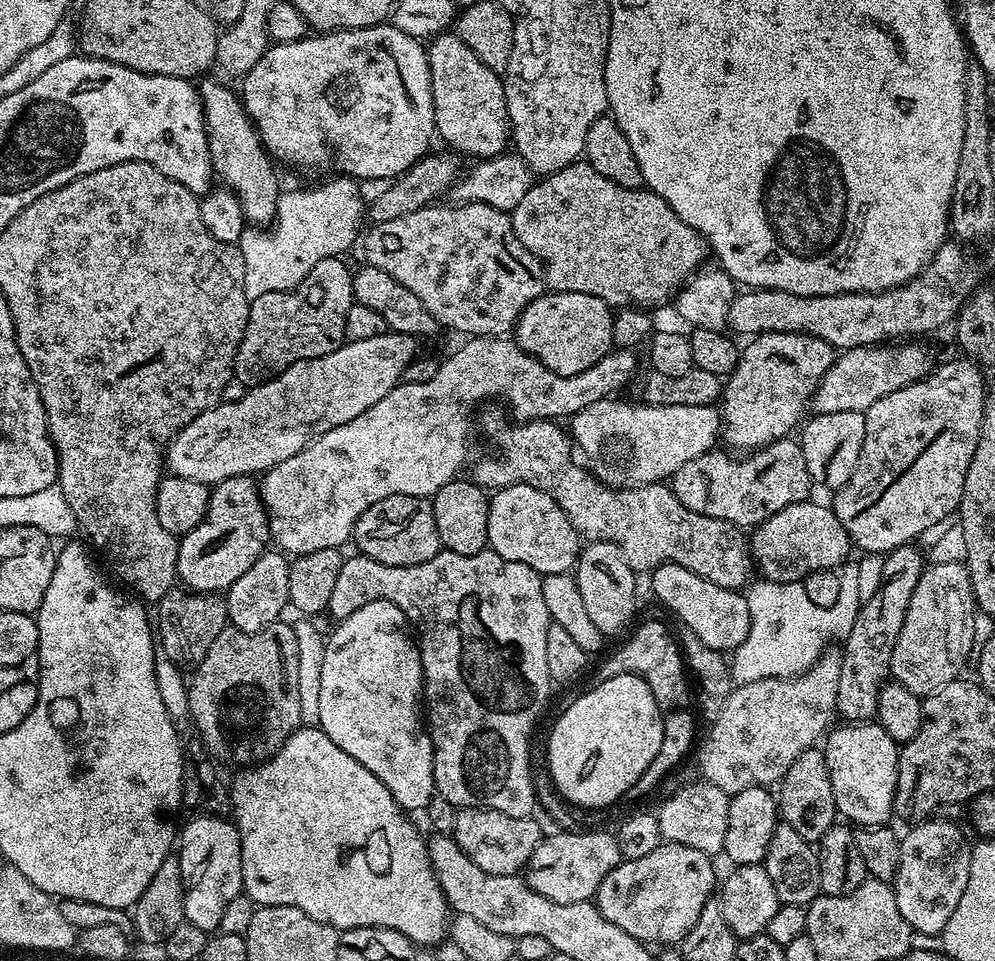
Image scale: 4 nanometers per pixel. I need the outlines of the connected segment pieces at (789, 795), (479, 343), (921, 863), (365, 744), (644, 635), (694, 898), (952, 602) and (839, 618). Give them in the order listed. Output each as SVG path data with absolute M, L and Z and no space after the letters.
M813 746L798 754L794 766L786 770L786 774L778 781L778 816L785 824L789 824L792 829L810 845L819 845L820 840L830 830L832 825L837 823L838 813L834 802L834 786L830 786L830 770L826 770L826 758L819 747Z
M477 336L468 338L463 341L465 344L453 354L447 361L441 363L438 374L434 374L434 378L430 378L430 382L414 382L413 384L405 384L403 382L397 384L394 390L390 390L386 394L386 398L382 398L382 402L374 402L374 406L370 406L370 410L366 410L362 414L358 414L358 418L354 418L354 422L346 422L346 426L334 426L334 430L330 430L326 434L322 434L314 442L310 442L298 454L294 454L294 458L286 458L286 462L278 462L278 466L274 466L269 472L263 473L262 479L259 481L260 497L264 503L264 509L268 515L268 531L271 539L274 541L275 547L279 551L287 554L289 557L305 556L312 554L314 550L326 550L327 548L340 548L347 545L352 538L352 527L358 522L358 518L370 506L374 506L374 502L382 502L382 498L390 498L398 494L410 494L411 496L426 496L433 497L438 490L442 490L442 486L446 486L446 482L457 479L461 475L460 472L469 463L468 455L472 452L472 440L468 437L468 419L477 411L476 404L483 405L484 399L487 396L497 396L500 400L505 400L508 403L507 411L511 413L517 421L525 420L555 420L559 421L560 416L571 418L577 416L582 410L586 410L594 402L611 397L628 379L632 376L632 371L636 368L637 353L632 350L612 350L607 356L598 361L594 366L590 366L590 370L582 370L577 376L559 376L556 372L551 372L549 368L544 366L542 362L538 362L538 358L534 358L528 352L523 352L519 344L512 338L489 338L486 336Z
M940 818L913 823L909 827L912 829L903 833L894 887L898 910L902 910L902 918L906 918L912 931L939 936L968 885L973 845L968 844L963 830L954 821L936 819Z
M389 600L366 602L335 627L324 646L318 726L334 746L366 766L405 812L427 809L437 791L432 737L422 719L424 667L402 610Z
M648 620L617 652L610 652L603 657L605 660L601 662L600 669L596 672L597 681L609 680L615 676L640 676L646 682L646 686L650 686L661 709L684 710L689 707L690 676L686 671L684 653L674 632L666 625L659 624L656 620Z
M663 842L645 857L637 860L621 859L620 865L610 870L606 878L602 878L602 886L598 886L594 897L595 906L604 918L614 922L614 926L622 926L626 934L649 945L679 945L694 926L694 922L698 922L698 914L702 914L702 906L706 906L706 902L713 899L717 891L718 876L716 880L716 868L712 863L714 863L713 857L707 856L702 850Z
M956 560L929 563L925 567L918 578L918 586L914 586L910 606L906 608L902 634L898 634L898 642L894 642L894 654L890 658L891 679L921 698L957 679L961 675L960 667L967 662L971 652L973 655L977 643L978 609L972 599L970 574L967 567Z
M868 554L863 559L860 565L850 558L840 566L838 571L842 594L834 606L828 608L815 605L807 597L801 581L753 581L746 590L747 605L750 607L750 634L742 646L733 651L730 660L733 681L749 684L770 677L800 676L823 656L829 647L829 640L838 642L848 636L864 598L872 596L880 585L884 569L883 559L879 555Z

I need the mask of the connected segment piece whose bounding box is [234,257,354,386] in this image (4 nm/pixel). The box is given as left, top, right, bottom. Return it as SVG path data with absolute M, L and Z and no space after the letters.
M328 257L305 276L305 280L293 291L263 294L254 298L248 306L248 321L242 334L242 342L238 346L234 376L245 386L255 386L263 381L271 380L279 372L285 372L289 366L299 360L322 358L334 350L338 350L346 341L346 318L350 314L350 306L354 303L352 295L353 269L343 264L343 259Z

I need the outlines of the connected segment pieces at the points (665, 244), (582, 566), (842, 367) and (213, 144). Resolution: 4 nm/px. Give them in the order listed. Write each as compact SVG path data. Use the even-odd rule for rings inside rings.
M572 165L561 172L553 172L551 176L537 179L530 190L526 190L526 198L518 202L518 206L510 213L516 237L527 244L530 254L534 254L544 264L544 279L547 287L553 292L573 292L574 294L590 294L594 298L602 298L609 308L639 308L653 310L659 304L673 299L680 292L686 281L709 259L708 241L694 226L686 226L678 214L658 193L639 188L627 188L610 182L610 178L602 178L591 166L576 168L576 172L588 172L584 176L584 200L592 200L592 224L576 224L576 212L580 212L580 204L576 204L576 188L580 188L580 180L572 180ZM524 216L532 220L532 224L524 224ZM612 224L612 256L608 252L596 252L596 244L592 244L592 256L548 256L548 252L584 252L580 248L580 240L588 240L588 228L592 228L592 240L600 240L600 228L608 228Z
M593 540L585 543L576 560L574 575L578 582L578 590L582 594L582 603L590 614L592 621L598 625L598 630L606 638L612 638L615 632L620 632L632 620L636 612L636 580L637 573L626 562L622 550L610 542Z
M896 342L891 346L869 346L867 348L846 348L833 359L830 370L822 378L818 390L810 401L815 414L838 414L838 410L854 410L865 413L878 398L902 390L916 380L922 380L933 371L932 352L924 342Z
M204 78L199 81L200 105L204 108L204 125L208 134L212 170L236 195L240 212L252 226L268 226L276 216L282 185L276 177L277 165L269 156L254 121L244 111L244 101L224 84Z

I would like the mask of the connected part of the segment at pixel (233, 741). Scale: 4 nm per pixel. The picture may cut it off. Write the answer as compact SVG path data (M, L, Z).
M277 622L266 626L257 632L243 632L231 626L222 630L222 634L218 634L218 638L214 638L214 642L210 645L210 650L206 650L206 658L202 658L202 662L197 664L191 673L192 685L188 688L188 712L192 715L192 720L196 723L196 728L200 731L200 736L204 739L204 744L208 747L207 755L213 761L221 760L224 764L240 764L236 766L255 766L261 764L262 761L270 759L275 752L284 747L286 738L290 738L290 734L301 727L300 703L298 702L298 674L299 674L299 652L298 638L296 637L295 627L291 623Z

